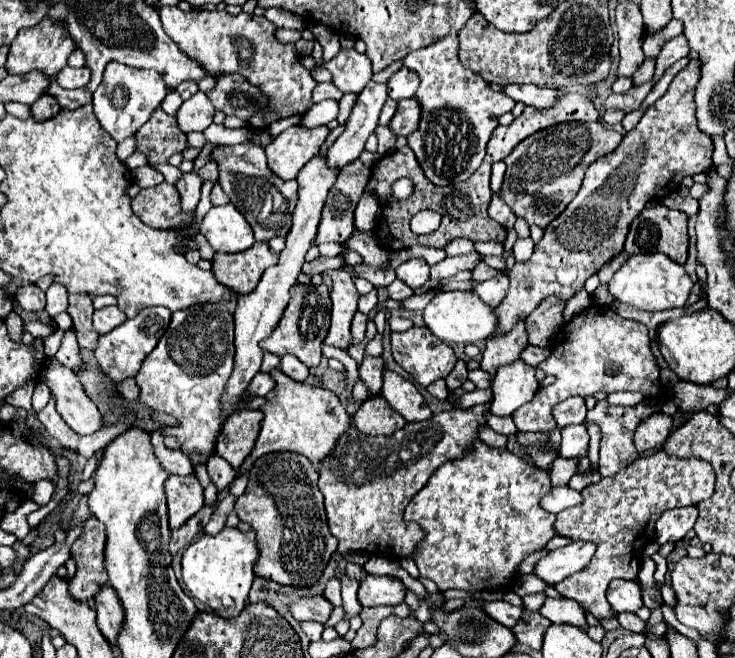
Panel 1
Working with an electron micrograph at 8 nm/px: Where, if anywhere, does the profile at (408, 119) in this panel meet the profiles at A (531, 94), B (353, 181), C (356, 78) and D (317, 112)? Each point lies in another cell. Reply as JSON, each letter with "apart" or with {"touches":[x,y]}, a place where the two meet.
{"A":"apart","B":"apart","C":"apart","D":"apart"}

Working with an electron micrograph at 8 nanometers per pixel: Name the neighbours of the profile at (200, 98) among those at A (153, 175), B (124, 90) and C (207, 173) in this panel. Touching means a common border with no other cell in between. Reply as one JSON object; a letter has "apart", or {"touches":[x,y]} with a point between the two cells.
{"A":"apart","B":"apart","C":"apart"}

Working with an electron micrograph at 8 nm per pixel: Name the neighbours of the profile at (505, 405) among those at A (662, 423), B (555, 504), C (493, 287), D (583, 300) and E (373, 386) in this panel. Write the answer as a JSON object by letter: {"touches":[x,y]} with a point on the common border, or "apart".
{"A":"apart","B":"apart","C":"apart","D":"apart","E":"apart"}

